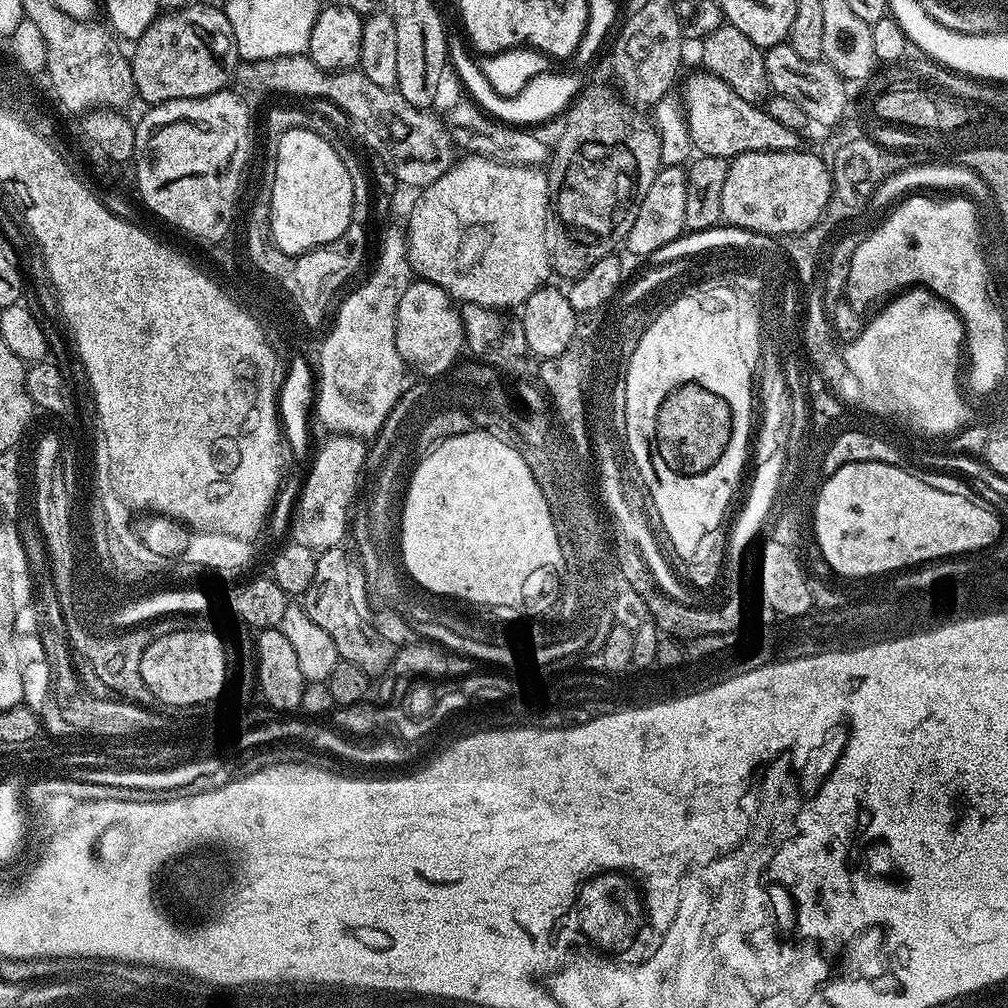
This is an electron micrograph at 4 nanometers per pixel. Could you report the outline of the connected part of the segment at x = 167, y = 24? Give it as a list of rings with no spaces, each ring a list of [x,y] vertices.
[[[193,2],[185,8],[173,8],[161,13],[134,42],[130,61],[135,95],[139,99],[141,96],[145,105],[151,106],[225,91],[236,64],[238,68],[238,53],[236,39],[223,7],[211,8],[208,4]]]

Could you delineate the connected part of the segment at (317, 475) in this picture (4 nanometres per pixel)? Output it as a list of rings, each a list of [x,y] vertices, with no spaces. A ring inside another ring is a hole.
[[[335,435],[328,438],[316,456],[313,455],[314,462],[292,518],[290,538],[293,543],[319,554],[344,542],[350,530],[350,506],[352,499],[360,492],[358,484],[367,465],[367,453],[367,445],[359,437]]]

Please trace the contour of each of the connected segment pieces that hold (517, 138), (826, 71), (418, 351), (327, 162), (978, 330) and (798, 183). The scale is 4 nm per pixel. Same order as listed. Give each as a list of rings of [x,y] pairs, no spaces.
[[[463,99],[457,102],[456,109],[449,114],[446,124],[454,133],[455,143],[459,147],[461,144],[465,148],[463,150],[465,153],[492,160],[495,164],[513,164],[514,166],[526,166],[527,168],[543,165],[549,159],[549,141],[547,144],[542,137],[535,136],[532,133],[535,131],[524,126],[505,124],[493,118],[471,99]]]
[[[788,43],[775,44],[764,52],[769,89],[777,96],[791,98],[802,110],[806,110],[813,125],[832,128],[844,116],[848,108],[848,92],[845,80],[823,60],[802,58]]]
[[[413,279],[406,286],[406,294],[402,294],[402,302],[398,302],[394,338],[398,354],[411,371],[413,368],[421,372],[424,378],[443,375],[461,359],[460,351],[463,353],[466,348],[457,301],[442,290],[442,286],[429,280]]]
[[[290,128],[279,133],[276,144],[276,169],[270,185],[272,196],[272,242],[285,255],[295,258],[311,248],[334,242],[354,223],[354,182],[342,158],[326,138],[305,128]]]
[[[912,194],[901,199],[887,213],[888,220],[882,221],[872,233],[868,232],[863,237],[861,244],[854,250],[853,260],[850,262],[846,288],[849,293],[852,291],[852,297],[847,298],[846,304],[856,313],[864,314],[871,304],[879,305],[885,298],[901,290],[911,290],[917,286],[927,288],[959,315],[961,322],[964,323],[965,341],[968,340],[973,344],[972,381],[975,381],[978,389],[990,388],[995,384],[996,376],[1003,372],[1004,339],[1001,335],[1003,328],[1000,316],[997,316],[996,310],[989,304],[988,293],[985,292],[984,265],[980,261],[980,255],[984,250],[976,251],[976,243],[982,240],[981,225],[976,225],[978,208],[968,198],[931,200],[928,196],[931,195]]]
[[[747,152],[728,160],[726,183],[722,186],[722,220],[744,232],[764,233],[779,238],[810,230],[820,220],[832,196],[833,175],[826,160],[812,152]]]

